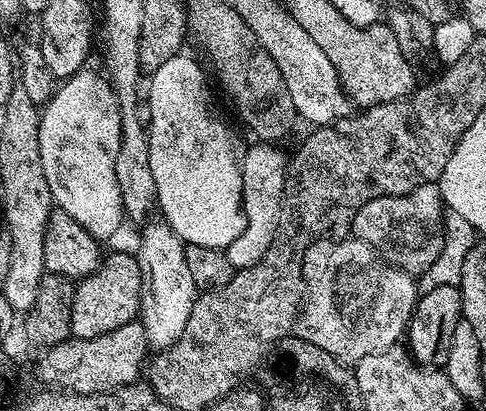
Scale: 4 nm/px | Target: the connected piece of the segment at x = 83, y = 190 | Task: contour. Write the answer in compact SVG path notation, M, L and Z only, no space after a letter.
M90 68L66 79L41 110L41 167L44 168L54 205L73 216L85 232L100 240L113 237L119 225L125 222L115 167L122 135L118 96L110 81L103 74L94 74Z

